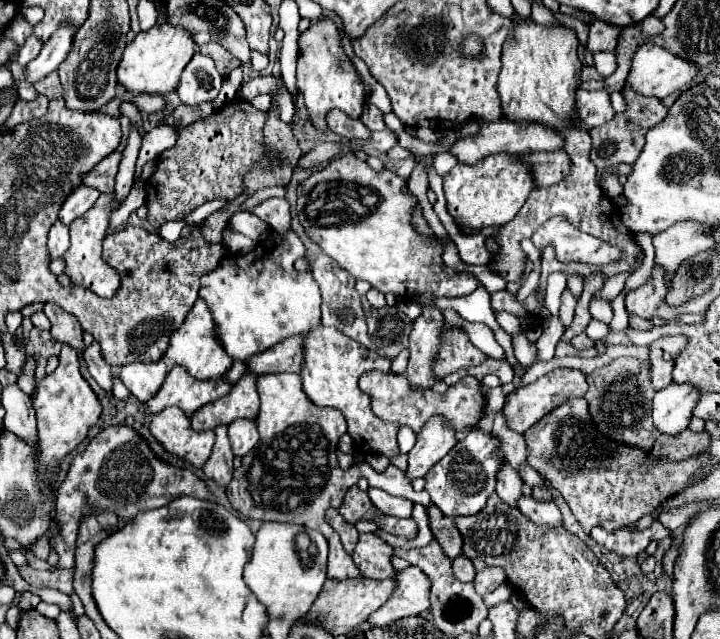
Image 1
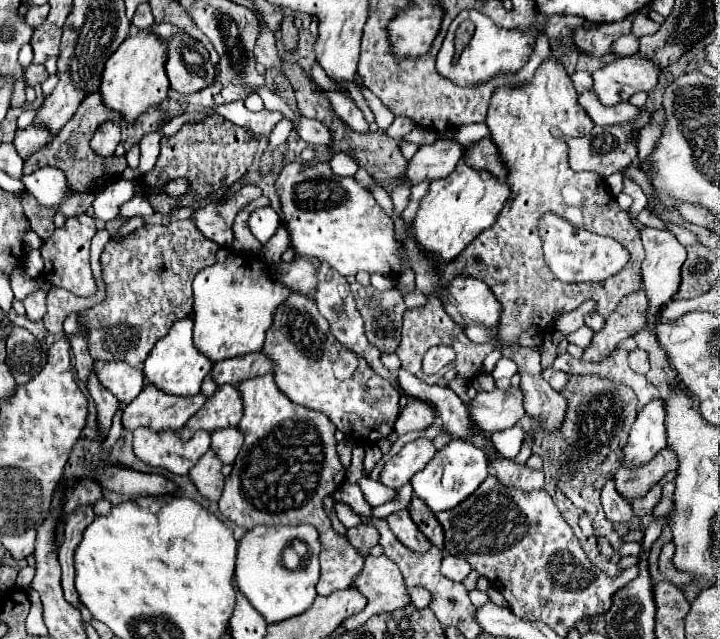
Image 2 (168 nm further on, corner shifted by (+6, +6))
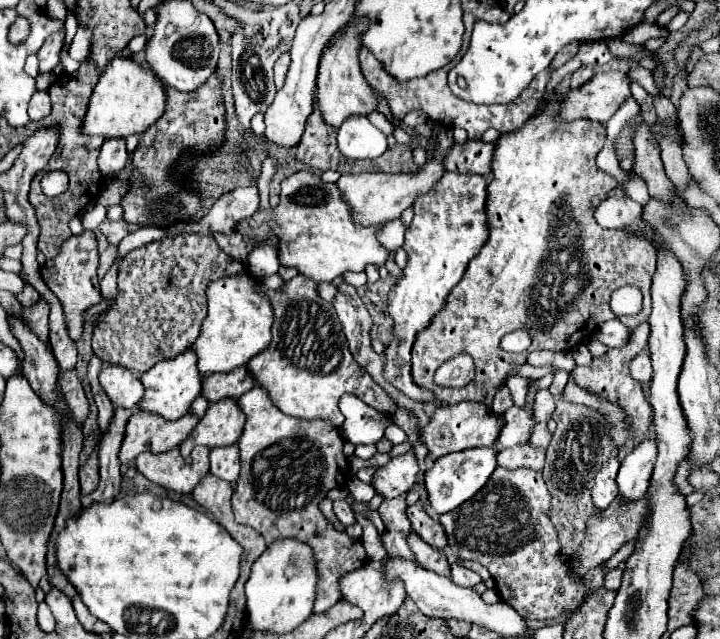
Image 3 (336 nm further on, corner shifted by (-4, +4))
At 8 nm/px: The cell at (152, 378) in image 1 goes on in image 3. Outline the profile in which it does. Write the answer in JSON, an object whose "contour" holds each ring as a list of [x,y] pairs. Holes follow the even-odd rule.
{"contour":[[[106,364],[100,370],[100,384],[112,404],[118,408],[134,408],[144,396],[144,386],[130,370],[122,366]]]}

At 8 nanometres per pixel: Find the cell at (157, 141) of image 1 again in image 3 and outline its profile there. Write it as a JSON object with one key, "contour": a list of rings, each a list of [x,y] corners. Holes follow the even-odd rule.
{"contour":[[[94,202],[94,206],[88,206],[86,208],[86,212],[82,214],[82,226],[84,226],[84,230],[96,230],[98,228],[98,224],[102,222],[106,218],[106,210],[104,210],[104,206],[102,204],[98,204],[98,202]]]}

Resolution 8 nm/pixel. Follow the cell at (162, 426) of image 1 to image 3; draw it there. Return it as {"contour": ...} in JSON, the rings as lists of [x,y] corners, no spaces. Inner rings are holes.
{"contour":[[[206,446],[194,448],[188,458],[182,458],[178,448],[162,454],[142,452],[136,458],[136,468],[158,486],[178,494],[190,494],[208,474],[208,454],[210,450]]]}

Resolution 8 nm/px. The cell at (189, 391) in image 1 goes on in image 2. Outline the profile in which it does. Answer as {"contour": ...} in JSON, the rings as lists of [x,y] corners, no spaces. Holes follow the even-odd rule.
{"contour":[[[148,384],[126,408],[122,424],[128,430],[138,426],[152,426],[152,430],[180,430],[192,414],[196,414],[206,402],[206,396],[168,396],[160,388]]]}

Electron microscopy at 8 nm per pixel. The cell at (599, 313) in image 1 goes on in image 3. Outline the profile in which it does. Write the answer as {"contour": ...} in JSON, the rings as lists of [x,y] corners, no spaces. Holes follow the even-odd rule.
{"contour":[[[608,320],[604,322],[596,334],[594,334],[602,344],[606,344],[608,348],[622,348],[628,344],[630,338],[630,330],[620,322],[620,320]]]}

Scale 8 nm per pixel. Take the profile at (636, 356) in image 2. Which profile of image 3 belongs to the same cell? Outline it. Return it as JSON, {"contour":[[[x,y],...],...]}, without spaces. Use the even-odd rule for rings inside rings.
{"contour":[[[646,352],[638,354],[632,362],[630,362],[630,376],[636,382],[648,382],[652,378],[652,362],[650,356]]]}

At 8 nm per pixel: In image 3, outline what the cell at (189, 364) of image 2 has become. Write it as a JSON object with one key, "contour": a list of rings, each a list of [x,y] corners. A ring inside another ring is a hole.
{"contour":[[[186,350],[184,354],[180,354],[174,360],[158,362],[152,370],[148,370],[140,376],[140,382],[144,386],[144,398],[138,404],[138,408],[144,412],[154,412],[154,414],[162,416],[164,420],[178,420],[180,416],[184,416],[188,412],[192,400],[202,390],[202,378],[198,376],[196,356],[192,350]]]}

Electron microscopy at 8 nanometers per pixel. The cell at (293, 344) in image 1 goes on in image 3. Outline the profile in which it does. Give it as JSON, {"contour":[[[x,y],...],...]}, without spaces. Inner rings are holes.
{"contour":[[[242,366],[238,370],[226,372],[226,374],[212,374],[202,380],[202,396],[214,404],[224,398],[240,398],[244,392],[252,390],[256,386],[250,372]]]}

